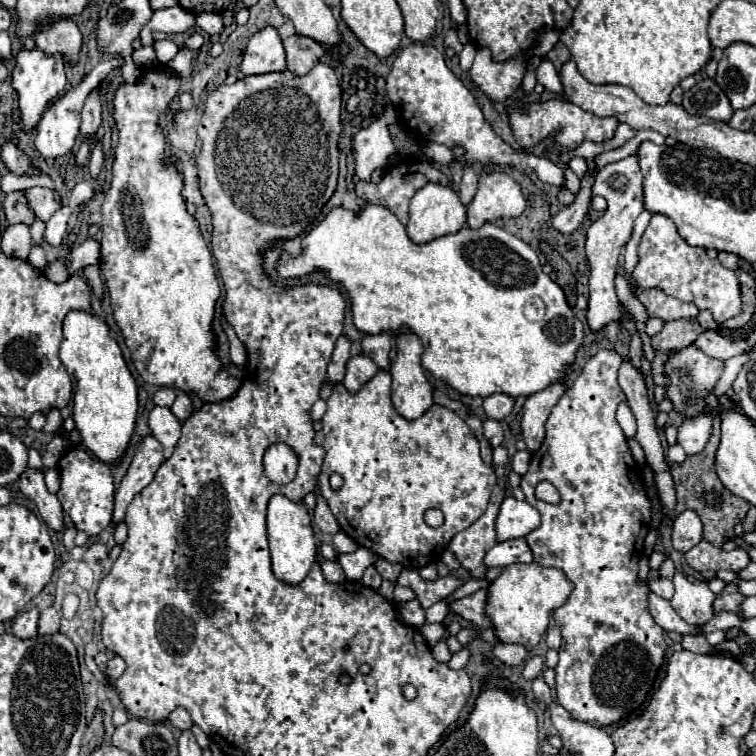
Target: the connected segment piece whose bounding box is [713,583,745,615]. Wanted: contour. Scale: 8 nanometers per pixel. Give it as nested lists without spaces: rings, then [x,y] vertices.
[[[729,583],[729,585],[725,587],[725,591],[719,595],[719,599],[713,603],[713,609],[715,609],[715,613],[727,609],[727,611],[733,611],[733,613],[739,615],[739,603],[741,603],[743,599],[745,599],[745,597],[737,591],[737,585],[735,585],[735,583]]]

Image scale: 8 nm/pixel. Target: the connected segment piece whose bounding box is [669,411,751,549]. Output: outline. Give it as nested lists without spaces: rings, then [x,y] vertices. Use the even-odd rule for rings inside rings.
[[[717,411],[715,415],[717,423],[713,425],[713,433],[705,449],[697,455],[689,455],[683,463],[669,465],[669,471],[677,491],[675,509],[693,509],[703,521],[703,539],[721,549],[729,539],[733,539],[733,527],[745,519],[751,505],[745,499],[735,497],[731,491],[727,491],[715,473],[715,453],[721,439],[721,413]]]

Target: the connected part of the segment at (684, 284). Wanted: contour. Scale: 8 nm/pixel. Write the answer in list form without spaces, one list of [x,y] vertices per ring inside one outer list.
[[[653,215],[639,244],[639,263],[635,267],[639,287],[657,287],[663,293],[681,301],[693,303],[699,311],[709,309],[717,323],[741,315],[741,285],[733,269],[723,267],[717,259],[709,259],[701,247],[687,245],[675,229],[675,223],[665,215]]]

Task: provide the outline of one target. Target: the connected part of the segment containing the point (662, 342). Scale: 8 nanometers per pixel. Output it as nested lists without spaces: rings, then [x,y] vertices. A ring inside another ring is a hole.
[[[677,319],[665,323],[661,333],[657,333],[651,343],[655,349],[655,355],[659,353],[675,353],[675,349],[685,349],[687,345],[693,345],[693,341],[703,333],[701,325],[695,319]]]

